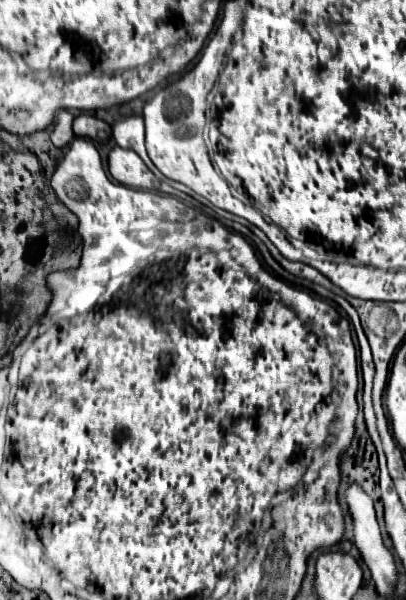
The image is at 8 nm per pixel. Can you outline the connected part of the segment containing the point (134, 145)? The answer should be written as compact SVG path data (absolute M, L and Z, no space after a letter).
M127 116L127 118L119 120L113 126L113 138L115 138L115 142L121 148L135 150L147 166L153 164L149 160L147 152L145 152L145 126L143 126L143 118L141 116Z

